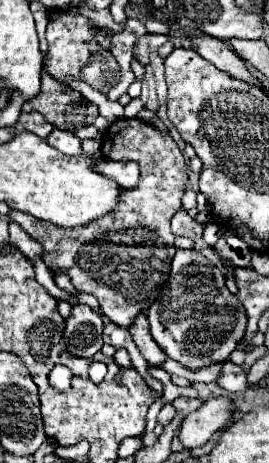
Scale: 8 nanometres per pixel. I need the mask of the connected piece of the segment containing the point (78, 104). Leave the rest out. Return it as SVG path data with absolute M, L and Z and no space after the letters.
M42 71L40 93L22 105L24 113L40 113L54 127L64 131L74 131L76 127L86 127L98 117L98 107L86 101L78 91L54 81L50 73Z

